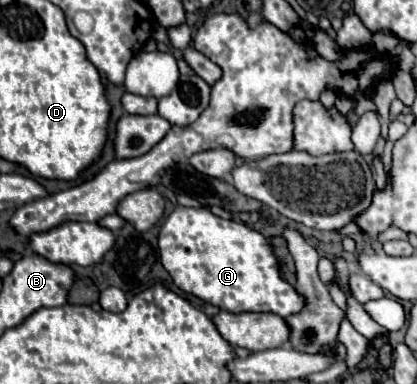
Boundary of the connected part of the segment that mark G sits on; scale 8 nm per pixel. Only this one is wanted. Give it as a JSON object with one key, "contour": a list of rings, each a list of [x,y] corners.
{"contour":[[[179,205],[159,231],[159,251],[163,267],[181,291],[225,311],[273,311],[289,317],[305,305],[305,299],[279,277],[269,241],[249,225],[215,217],[209,209]]]}

